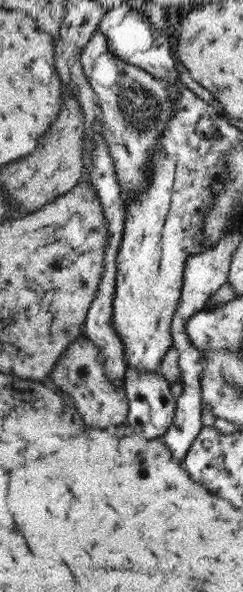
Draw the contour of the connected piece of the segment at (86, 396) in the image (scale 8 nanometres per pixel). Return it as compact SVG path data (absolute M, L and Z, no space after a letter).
M76 337L62 351L62 355L58 357L48 373L47 381L72 398L72 403L86 427L106 429L124 423L128 411L124 387L114 387L112 383L108 383L108 377L104 375L104 367L98 359L98 349L88 337Z

